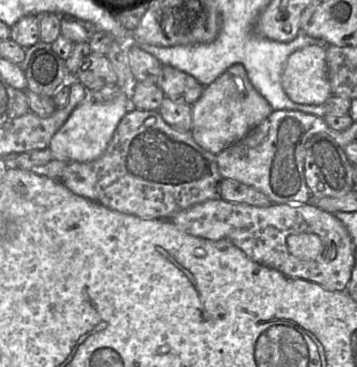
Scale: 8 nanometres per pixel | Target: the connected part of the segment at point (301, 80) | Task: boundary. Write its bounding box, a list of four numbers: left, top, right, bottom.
[281,46,332,104]

